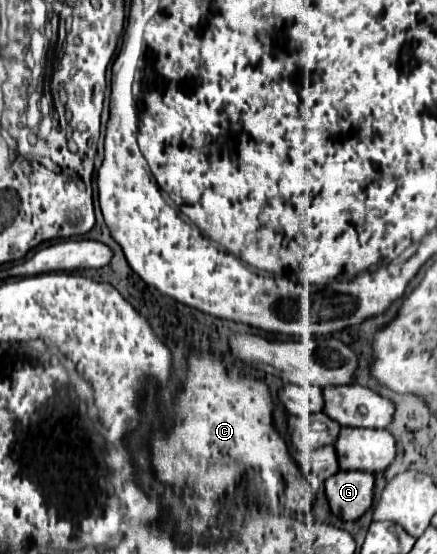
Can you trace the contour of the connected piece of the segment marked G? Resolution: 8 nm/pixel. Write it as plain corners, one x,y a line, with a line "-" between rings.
338,470
324,482
330,510
342,520
360,518
372,504
374,476
362,470

